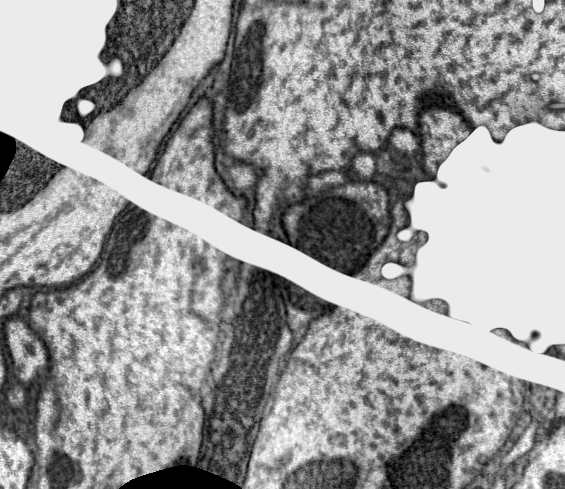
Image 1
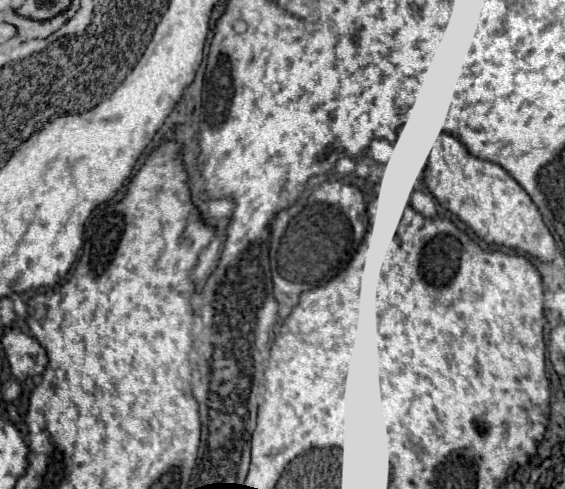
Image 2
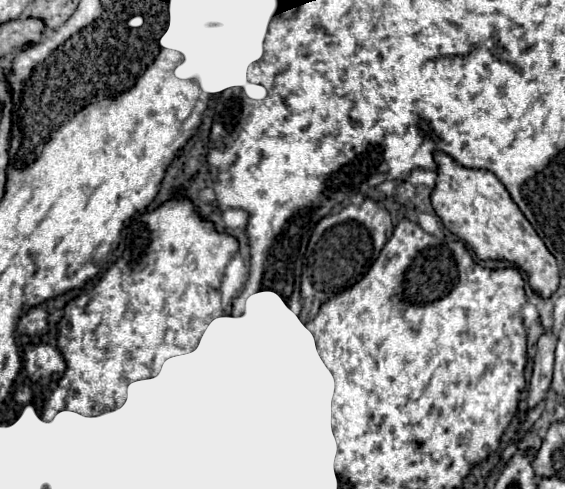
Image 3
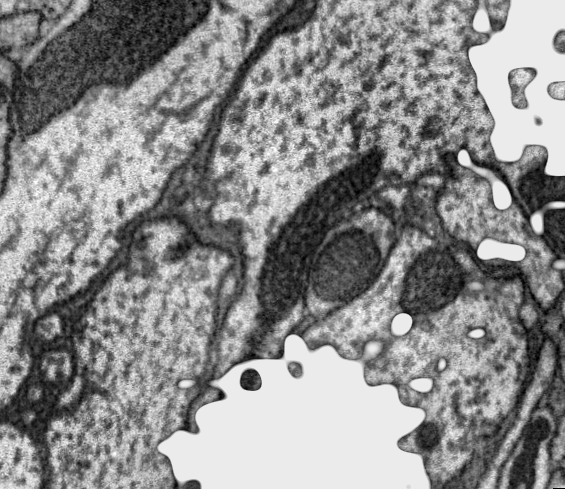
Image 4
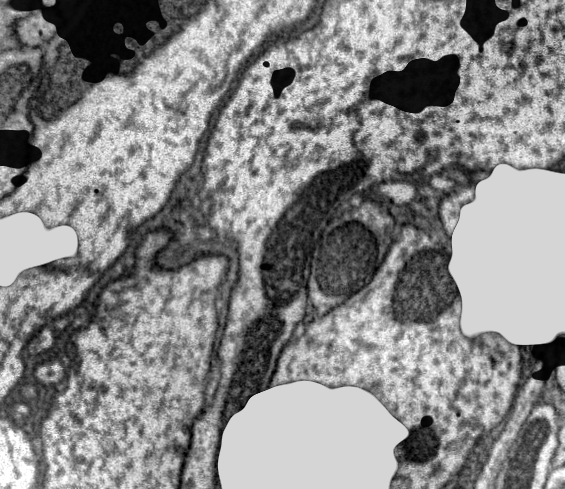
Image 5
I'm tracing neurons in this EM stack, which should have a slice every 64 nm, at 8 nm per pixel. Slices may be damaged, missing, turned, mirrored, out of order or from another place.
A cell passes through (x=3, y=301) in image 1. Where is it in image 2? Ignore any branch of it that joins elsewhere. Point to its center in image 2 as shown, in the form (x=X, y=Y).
(x=2, y=316)

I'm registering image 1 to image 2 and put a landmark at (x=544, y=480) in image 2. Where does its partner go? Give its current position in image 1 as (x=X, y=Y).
(x=515, y=470)

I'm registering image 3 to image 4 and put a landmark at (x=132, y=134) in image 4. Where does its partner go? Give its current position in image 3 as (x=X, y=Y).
(x=134, y=134)

